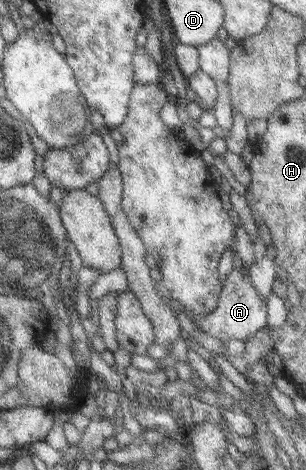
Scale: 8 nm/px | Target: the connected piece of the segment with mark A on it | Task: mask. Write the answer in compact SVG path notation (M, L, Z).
M233 268L231 273L228 273L226 280L222 283L214 309L206 313L204 317L200 317L196 323L200 331L221 342L228 341L228 339L245 342L249 337L253 337L258 329L266 327L264 300L256 295L248 277L242 276L239 272Z

